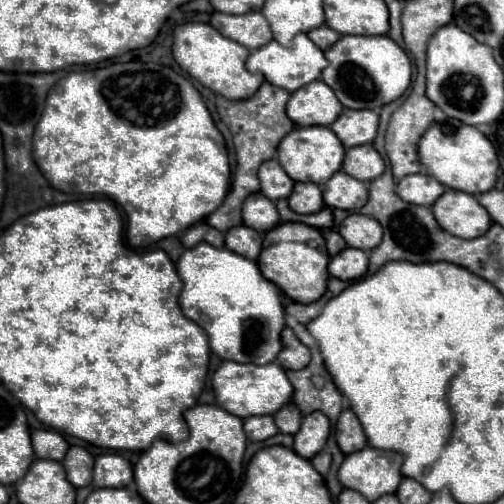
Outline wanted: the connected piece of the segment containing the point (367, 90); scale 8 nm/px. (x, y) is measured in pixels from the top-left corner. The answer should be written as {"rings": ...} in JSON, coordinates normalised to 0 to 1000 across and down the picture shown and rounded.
{"rings":[[[681,69],[645,101],[653,129],[641,141],[641,161],[661,177],[669,196],[692,216],[756,216],[792,196],[815,165],[815,121],[808,105],[768,69]]]}

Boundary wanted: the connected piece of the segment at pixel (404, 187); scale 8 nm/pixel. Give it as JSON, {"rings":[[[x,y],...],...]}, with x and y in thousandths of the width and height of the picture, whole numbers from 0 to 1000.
{"rings":[[[808,347],[788,363],[788,387],[819,407],[859,407],[867,391],[879,383],[879,367],[867,363],[855,347]]]}

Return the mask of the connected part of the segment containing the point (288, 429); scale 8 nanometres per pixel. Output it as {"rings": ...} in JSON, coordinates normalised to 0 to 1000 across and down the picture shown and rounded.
{"rings":[[[569,800],[565,808],[558,808],[558,815],[546,819],[546,839],[558,859],[585,863],[597,843],[597,815],[589,812],[585,800]]]}

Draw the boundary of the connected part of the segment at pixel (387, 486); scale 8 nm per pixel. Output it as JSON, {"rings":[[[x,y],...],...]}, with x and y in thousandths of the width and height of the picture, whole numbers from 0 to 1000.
{"rings":[[[724,887],[685,907],[669,946],[681,966],[712,974],[732,990],[732,998],[740,998],[740,990],[788,974],[796,954],[796,919],[800,907],[792,899]]]}

